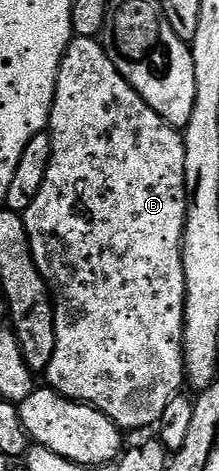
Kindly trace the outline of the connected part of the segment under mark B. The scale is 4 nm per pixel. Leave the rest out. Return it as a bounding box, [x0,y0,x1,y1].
[24,37,188,433]

